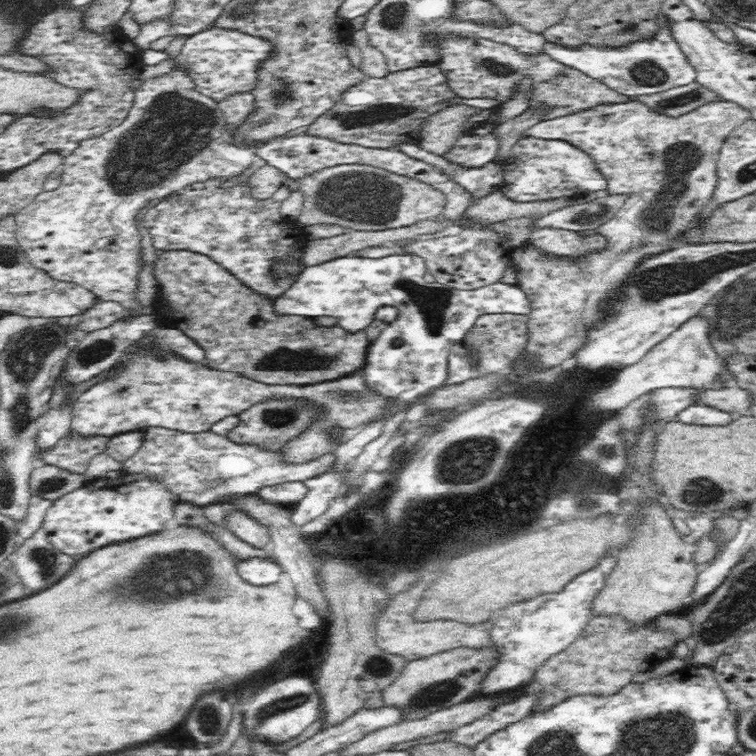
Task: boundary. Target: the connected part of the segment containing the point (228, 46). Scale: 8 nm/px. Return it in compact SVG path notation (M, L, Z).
M210 28L200 34L194 34L186 40L184 48L174 62L174 70L184 72L192 84L194 90L214 102L228 100L238 94L250 94L258 88L258 70L260 64L266 62L276 54L274 42L254 36L254 34L244 34L238 30L226 30L226 28Z

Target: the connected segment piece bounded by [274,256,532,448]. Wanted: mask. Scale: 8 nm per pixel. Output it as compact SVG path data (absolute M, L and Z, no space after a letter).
M348 256L348 258L336 258L336 260L324 262L324 264L320 264L320 266L304 268L304 272L300 274L298 282L296 282L286 294L282 294L280 298L274 300L276 312L278 312L278 314L306 316L306 318L314 318L314 320L316 320L316 318L336 318L338 326L342 326L342 328L348 330L348 332L356 332L356 330L368 328L368 326L376 320L374 316L376 316L376 310L378 310L378 308L392 306L392 308L398 310L396 320L390 322L390 326L388 326L386 330L382 330L382 334L372 342L372 346L370 346L370 350L368 350L366 366L362 368L362 378L364 378L366 390L368 390L368 392L374 392L374 394L380 396L380 398L384 398L386 406L384 406L384 412L382 412L380 416L376 416L374 420L370 420L370 422L366 422L364 426L360 426L360 430L356 432L356 438L358 438L358 440L356 440L356 448L364 448L368 442L372 442L372 440L376 440L378 436L382 436L384 426L386 426L386 420L388 420L388 416L392 416L392 412L396 410L396 406L406 406L408 402L414 402L414 398L416 398L418 394L430 394L430 392L442 388L442 382L444 382L446 376L448 376L448 358L450 358L450 354L452 354L454 348L462 348L464 334L466 334L468 330L472 330L472 326L476 326L476 318L480 318L482 314L514 314L514 316L530 316L530 314L532 314L532 302L530 302L530 298L526 296L526 292L520 290L518 286L508 286L508 284L500 284L500 282L498 282L498 284L490 284L490 286L484 286L484 288L478 288L478 290L456 290L456 288L448 288L446 284L444 284L444 286L440 286L440 284L432 284L432 286L426 284L426 280L424 280L426 272L428 272L428 268L426 268L424 260L420 260L420 256L390 256L390 258L380 258L380 260L372 260L372 258L352 258L352 256Z

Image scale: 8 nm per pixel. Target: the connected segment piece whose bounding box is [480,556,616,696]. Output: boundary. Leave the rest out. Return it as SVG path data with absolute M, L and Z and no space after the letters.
M616 556L602 558L598 566L576 576L560 592L544 592L536 598L514 602L512 606L500 610L494 616L496 626L492 628L492 642L496 642L502 656L480 684L480 696L494 696L520 690L524 684L532 682L538 666L548 656L570 646L584 632L588 622L596 616L594 600L604 590L606 580L614 572L614 566Z

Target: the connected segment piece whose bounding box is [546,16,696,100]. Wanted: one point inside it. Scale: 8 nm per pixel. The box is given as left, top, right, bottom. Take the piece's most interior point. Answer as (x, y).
(651, 66)

